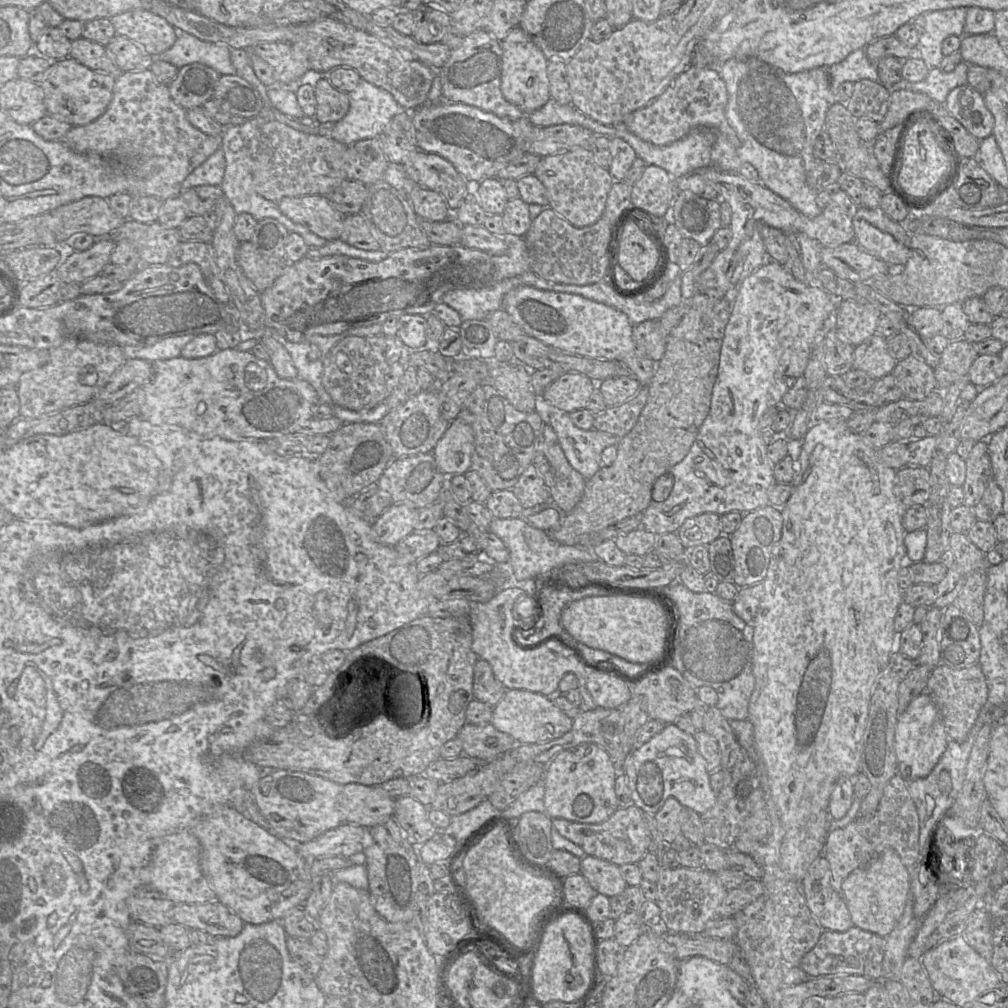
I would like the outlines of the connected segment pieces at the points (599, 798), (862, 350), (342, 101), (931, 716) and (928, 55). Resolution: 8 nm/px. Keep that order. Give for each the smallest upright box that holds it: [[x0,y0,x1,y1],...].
[[545,743,620,824],[852,333,897,380],[314,77,349,124],[894,691,954,781],[916,7,968,69]]

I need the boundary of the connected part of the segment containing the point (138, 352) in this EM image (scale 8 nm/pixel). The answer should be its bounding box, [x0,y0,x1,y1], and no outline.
[122,334,195,363]

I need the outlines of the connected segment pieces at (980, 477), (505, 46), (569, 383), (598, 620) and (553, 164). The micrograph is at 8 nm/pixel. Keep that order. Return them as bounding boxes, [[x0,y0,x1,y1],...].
[[962,440,1003,522],[501,27,550,115],[542,372,597,414],[561,595,666,663],[534,147,614,228]]

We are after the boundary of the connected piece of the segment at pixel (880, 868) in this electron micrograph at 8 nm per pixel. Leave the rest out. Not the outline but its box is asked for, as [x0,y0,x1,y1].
[841,848,909,938]

